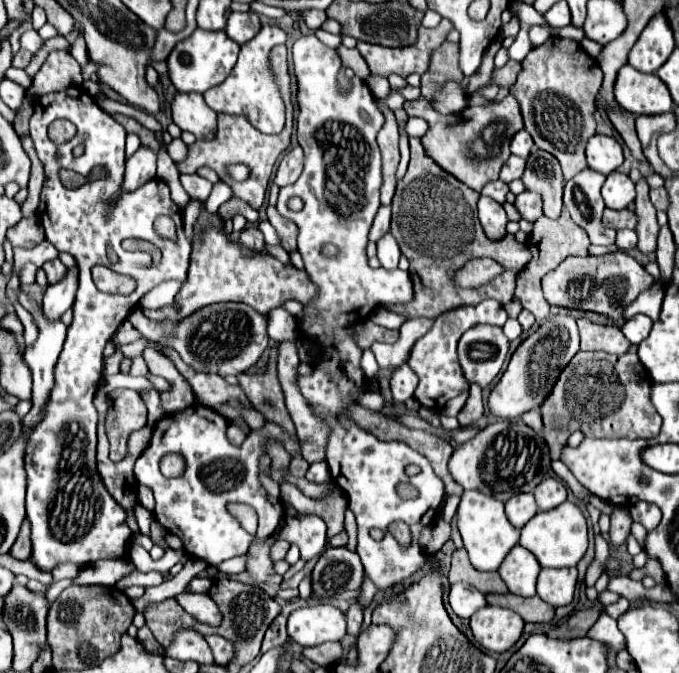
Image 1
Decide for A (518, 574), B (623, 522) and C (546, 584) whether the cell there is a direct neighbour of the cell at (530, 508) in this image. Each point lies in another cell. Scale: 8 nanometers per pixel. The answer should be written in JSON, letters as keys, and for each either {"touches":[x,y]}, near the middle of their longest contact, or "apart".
{"A":"apart","B":"apart","C":"apart"}

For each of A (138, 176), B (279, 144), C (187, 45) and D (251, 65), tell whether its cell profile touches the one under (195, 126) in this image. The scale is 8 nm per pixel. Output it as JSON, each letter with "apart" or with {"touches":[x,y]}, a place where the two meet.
{"A":"apart","B":{"touches":[215,131]},"C":{"touches":[191,91]},"D":{"touches":[208,104]}}

